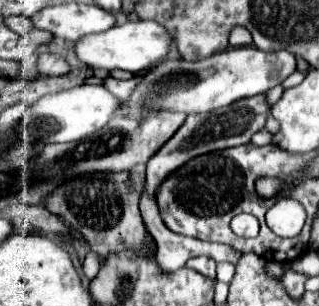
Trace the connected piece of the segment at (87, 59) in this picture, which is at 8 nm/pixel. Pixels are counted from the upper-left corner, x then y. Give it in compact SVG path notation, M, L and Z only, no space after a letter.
M127 21L125 25L115 25L109 31L83 35L75 43L75 55L91 69L123 69L131 73L143 73L149 67L155 67L167 57L171 39L167 31L153 21Z

